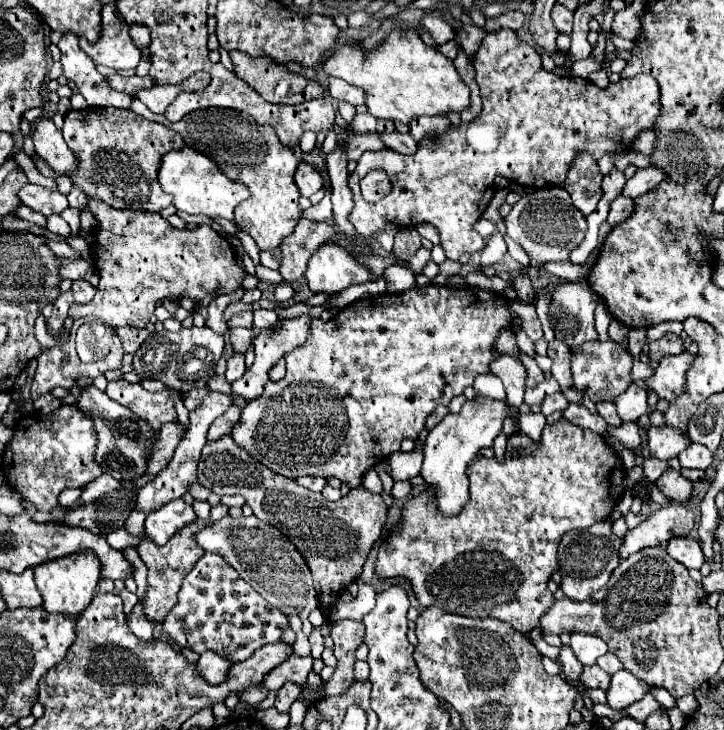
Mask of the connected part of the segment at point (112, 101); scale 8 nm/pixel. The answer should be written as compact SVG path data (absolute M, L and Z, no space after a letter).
M64 34L62 40L58 42L58 48L62 50L62 66L64 66L64 76L76 84L80 94L86 98L88 106L98 106L98 108L124 108L128 110L134 96L128 92L118 92L110 86L108 78L104 78L98 70L96 64L82 52L78 38L74 34Z

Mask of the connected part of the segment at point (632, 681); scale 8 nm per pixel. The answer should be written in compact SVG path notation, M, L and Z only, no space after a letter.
M618 670L616 674L612 674L610 680L610 688L608 688L608 706L612 710L620 710L626 708L634 702L638 702L650 688L638 680L634 674L630 674L628 670Z

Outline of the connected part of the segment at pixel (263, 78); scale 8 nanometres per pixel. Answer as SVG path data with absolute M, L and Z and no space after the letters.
M234 50L234 52L230 52L230 58L232 58L234 68L236 68L234 74L238 74L238 78L246 80L268 102L276 102L276 104L300 104L300 102L306 102L306 100L314 100L314 98L324 96L324 88L318 82L308 80L302 74L288 72L284 66L274 64L268 56L250 58L250 56L244 56L244 52Z

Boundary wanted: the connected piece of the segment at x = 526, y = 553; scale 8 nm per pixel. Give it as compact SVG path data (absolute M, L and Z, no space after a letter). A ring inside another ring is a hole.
M558 420L552 426L546 428L548 434L542 436L540 444L534 442L534 450L530 452L530 438L524 434L516 434L510 438L508 444L508 452L506 452L506 460L498 462L496 458L488 460L484 456L476 458L470 462L468 468L468 478L470 478L470 500L468 506L462 510L462 514L458 516L442 516L436 508L434 508L434 500L430 500L430 492L422 492L418 498L412 498L402 512L404 524L388 538L388 542L380 548L378 552L378 560L376 560L376 572L380 578L392 578L392 576L406 576L416 592L416 598L422 606L438 606L450 614L460 614L460 616L468 616L468 618L496 618L502 622L510 622L518 632L522 634L530 634L534 628L540 626L540 618L554 606L554 594L548 590L548 582L552 578L552 572L558 570L558 562L556 562L556 554L558 554L558 544L560 538L570 532L570 530L580 530L580 528L588 528L590 524L598 522L598 520L606 520L610 516L610 512L614 510L620 494L622 494L622 480L624 480L624 466L622 460L618 458L616 452L612 452L612 448L606 444L606 440L602 436L598 436L596 432L586 432L582 428L574 428L574 424L566 422L566 420ZM512 450L518 450L518 456L512 456Z

